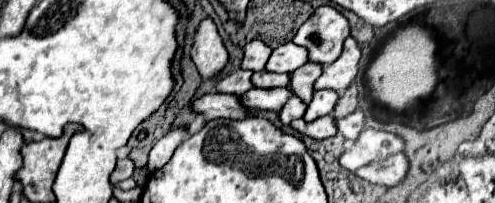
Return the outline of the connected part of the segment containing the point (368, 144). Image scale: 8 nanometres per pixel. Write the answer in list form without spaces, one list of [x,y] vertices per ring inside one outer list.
[[[365,129],[359,135],[357,145],[339,157],[339,163],[349,171],[357,171],[373,161],[383,161],[385,157],[403,153],[403,149],[405,149],[403,137],[389,131]]]

